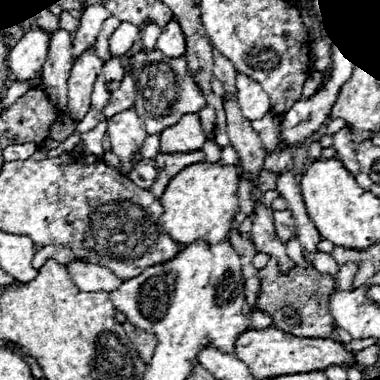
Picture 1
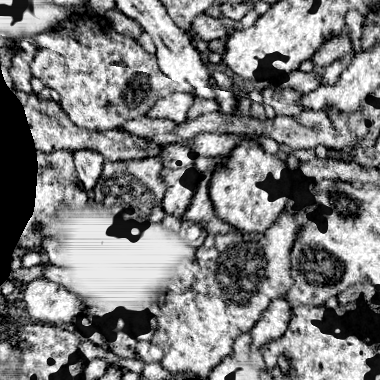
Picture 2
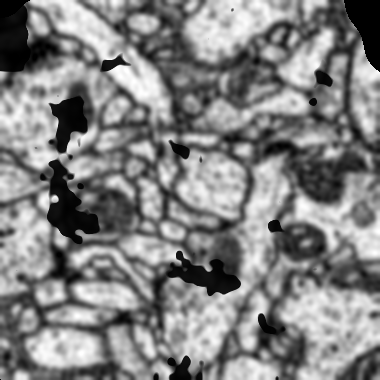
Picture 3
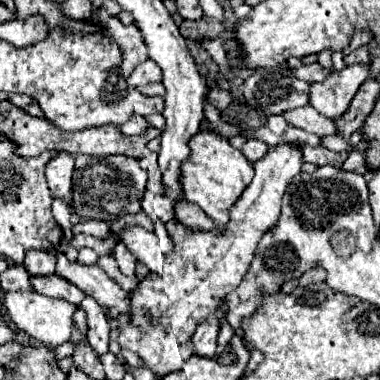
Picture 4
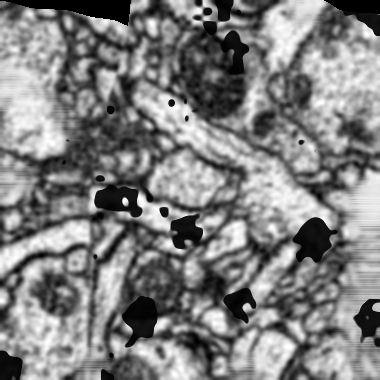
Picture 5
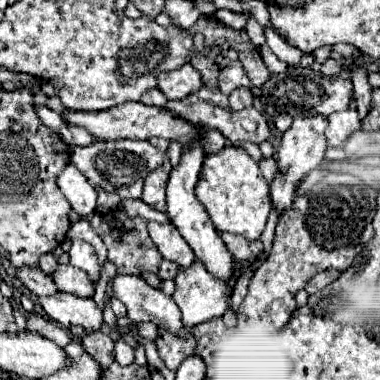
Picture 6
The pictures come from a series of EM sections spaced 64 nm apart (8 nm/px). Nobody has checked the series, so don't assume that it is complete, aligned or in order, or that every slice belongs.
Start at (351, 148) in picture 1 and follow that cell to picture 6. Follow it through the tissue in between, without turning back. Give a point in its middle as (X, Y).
(183, 12)

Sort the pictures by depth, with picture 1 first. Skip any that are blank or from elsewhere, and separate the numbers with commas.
1, 2, 3, 4, 5, 6

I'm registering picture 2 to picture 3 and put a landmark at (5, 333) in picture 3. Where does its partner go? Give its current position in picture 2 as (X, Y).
(16, 278)

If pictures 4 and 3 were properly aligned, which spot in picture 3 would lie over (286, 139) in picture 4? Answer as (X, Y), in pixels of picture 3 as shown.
(276, 129)

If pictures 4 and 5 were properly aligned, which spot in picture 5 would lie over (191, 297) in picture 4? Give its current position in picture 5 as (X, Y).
(293, 209)

